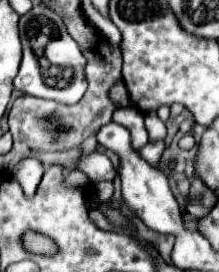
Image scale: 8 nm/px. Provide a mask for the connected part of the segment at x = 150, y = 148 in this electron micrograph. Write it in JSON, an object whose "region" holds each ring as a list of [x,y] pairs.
{"region":[[[164,139],[162,141],[148,141],[142,149],[140,149],[140,155],[144,157],[144,159],[148,159],[148,163],[152,163],[152,165],[160,165],[158,161],[160,161],[160,155],[162,155],[162,151],[164,151]]]}

